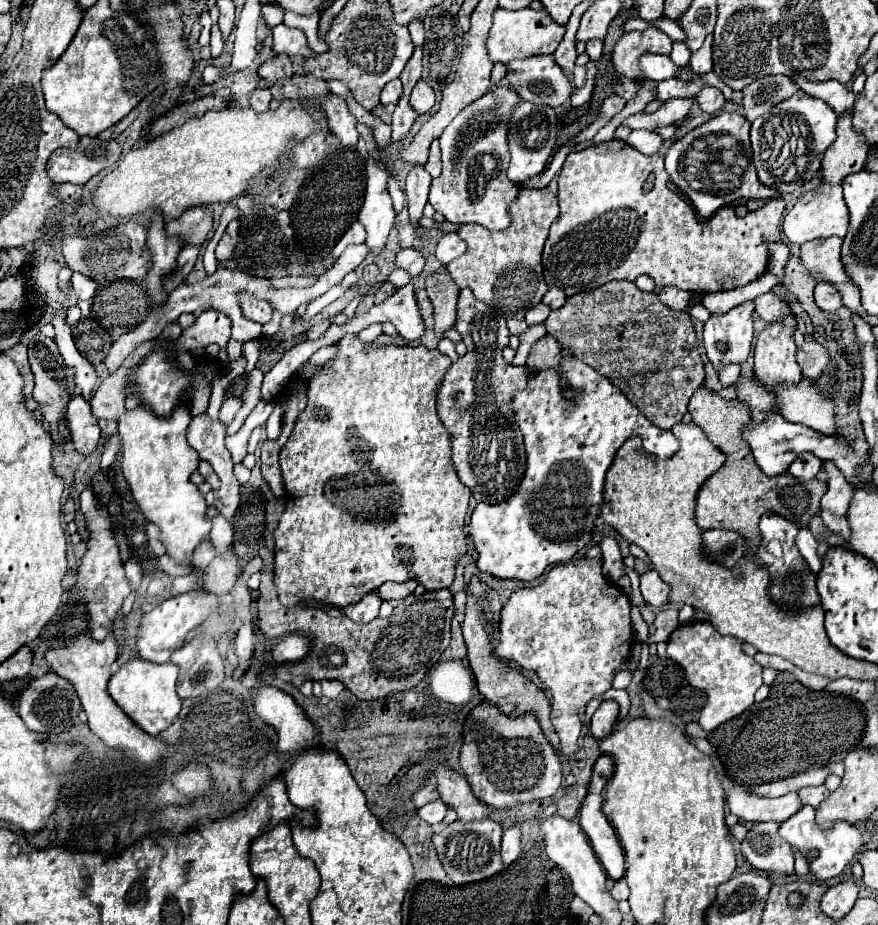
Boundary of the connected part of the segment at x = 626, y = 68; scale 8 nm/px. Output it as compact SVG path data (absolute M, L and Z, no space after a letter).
M650 26L644 32L626 32L612 52L612 64L618 74L630 80L642 80L640 56L650 54L670 54L672 40L662 30Z

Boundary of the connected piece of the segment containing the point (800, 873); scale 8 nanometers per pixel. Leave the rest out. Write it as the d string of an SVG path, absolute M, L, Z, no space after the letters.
M792 847L795 857L795 874L800 879L809 873L809 866L806 858L794 847Z

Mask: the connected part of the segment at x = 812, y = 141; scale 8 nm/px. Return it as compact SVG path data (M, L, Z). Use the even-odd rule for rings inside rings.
M800 94L778 102L764 116L756 118L752 122L750 138L760 182L784 194L788 188L802 188L812 180L826 148L836 140L836 120L836 112L826 102Z

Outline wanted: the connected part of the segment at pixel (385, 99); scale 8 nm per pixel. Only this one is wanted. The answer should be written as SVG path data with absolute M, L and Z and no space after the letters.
M396 78L392 82L388 82L382 90L382 104L396 104L402 96L402 82Z

